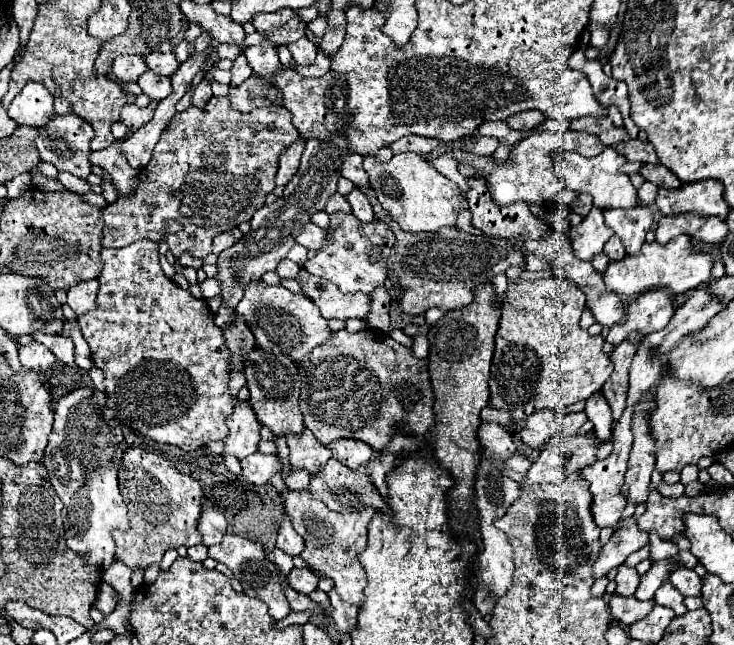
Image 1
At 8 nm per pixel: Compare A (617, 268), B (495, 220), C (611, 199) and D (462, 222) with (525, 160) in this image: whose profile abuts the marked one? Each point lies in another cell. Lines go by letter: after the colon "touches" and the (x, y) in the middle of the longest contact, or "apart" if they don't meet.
A: apart
B: touches (496, 201)
C: touches (572, 151)
D: apart

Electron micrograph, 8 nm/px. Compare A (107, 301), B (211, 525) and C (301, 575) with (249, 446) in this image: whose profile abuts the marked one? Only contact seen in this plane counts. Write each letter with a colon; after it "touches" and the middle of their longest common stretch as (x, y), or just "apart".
A: touches (226, 423)
B: apart
C: apart

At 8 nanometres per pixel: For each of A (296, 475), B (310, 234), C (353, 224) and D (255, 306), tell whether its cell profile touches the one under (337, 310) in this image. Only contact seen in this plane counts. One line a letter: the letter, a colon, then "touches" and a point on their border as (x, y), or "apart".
A: apart
B: apart
C: touches (334, 284)
D: touches (316, 305)

